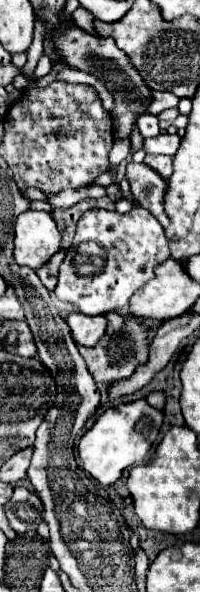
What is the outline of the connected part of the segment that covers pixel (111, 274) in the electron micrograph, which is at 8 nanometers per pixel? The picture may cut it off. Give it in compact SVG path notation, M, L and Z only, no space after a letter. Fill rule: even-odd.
M137 205L125 215L107 209L89 209L79 219L73 247L67 251L67 257L59 267L59 283L55 287L55 295L61 301L73 303L85 315L107 315L111 311L121 311L127 307L129 297L149 279L153 279L155 267L167 259L169 243L165 239L165 231L147 209ZM85 241L97 243L103 253L77 253L77 247Z

